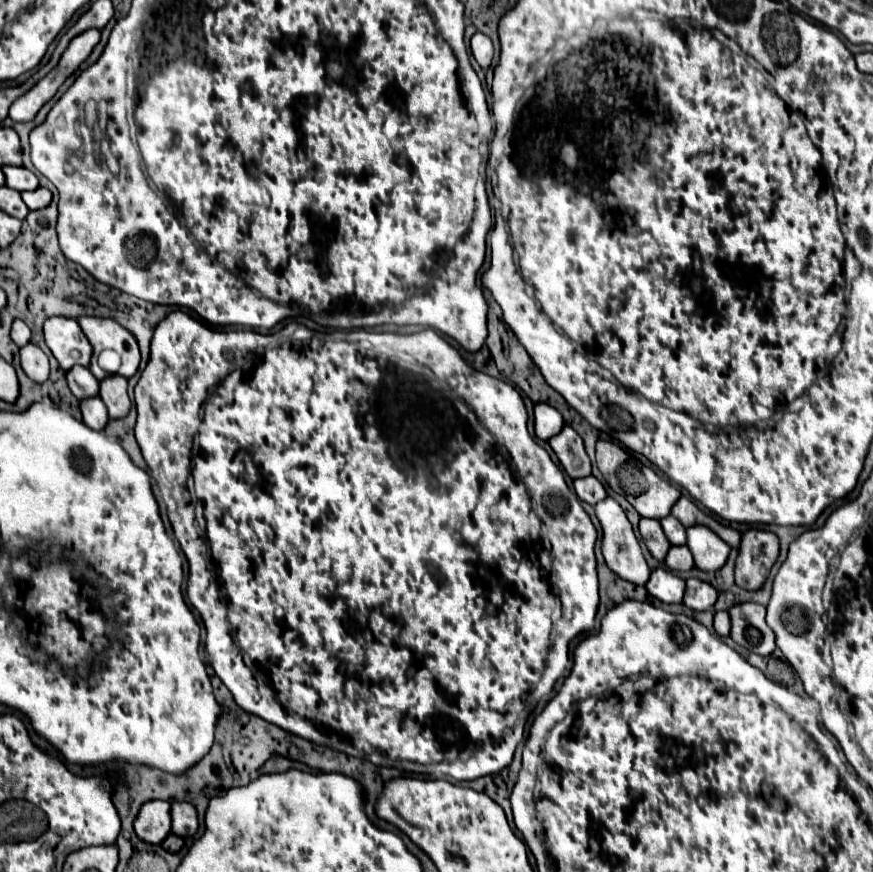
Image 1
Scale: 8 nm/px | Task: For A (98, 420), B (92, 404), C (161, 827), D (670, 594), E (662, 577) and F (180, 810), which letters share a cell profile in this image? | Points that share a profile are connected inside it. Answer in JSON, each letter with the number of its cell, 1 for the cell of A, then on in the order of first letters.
{"A":1,"B":1,"C":2,"D":3,"E":3,"F":4}

